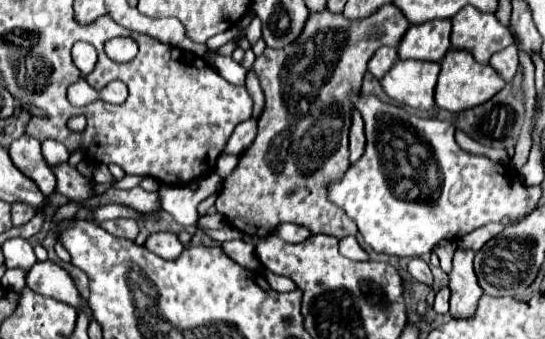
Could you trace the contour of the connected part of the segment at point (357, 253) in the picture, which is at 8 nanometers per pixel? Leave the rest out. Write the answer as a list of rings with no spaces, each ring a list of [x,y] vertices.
[[[345,237],[339,241],[339,253],[349,257],[349,259],[359,259],[359,261],[367,261],[369,255],[359,247],[355,237]]]

